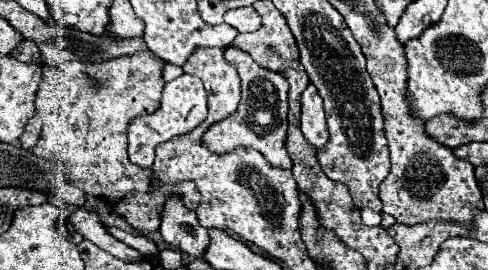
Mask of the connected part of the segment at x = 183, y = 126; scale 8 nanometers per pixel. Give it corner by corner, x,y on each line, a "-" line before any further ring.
183,73
175,81
165,85
165,97
161,97
159,109
149,117
137,117
129,125
129,159
141,167
153,165
153,153
159,143
165,143
177,135
183,135
195,129
207,117
207,93
201,79

